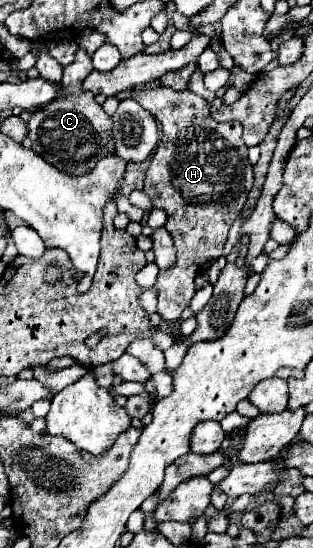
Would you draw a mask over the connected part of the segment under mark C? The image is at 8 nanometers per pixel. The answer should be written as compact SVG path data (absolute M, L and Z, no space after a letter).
M84 49L76 51L76 59L64 67L64 77L60 81L62 95L48 103L44 109L34 109L32 119L28 121L32 149L60 171L68 171L68 175L84 175L92 171L92 167L110 153L116 153L112 143L112 119L104 113L104 109L94 101L92 93L84 93L80 89L84 77L92 71L92 61Z

